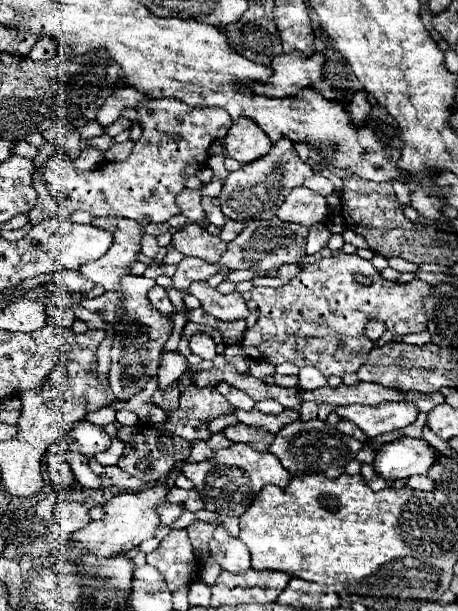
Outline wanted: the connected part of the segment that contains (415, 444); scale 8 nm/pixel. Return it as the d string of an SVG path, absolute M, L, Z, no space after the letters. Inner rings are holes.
M400 438L394 442L382 444L374 456L374 470L386 480L410 478L414 474L426 474L436 460L436 452L426 440L420 438Z

